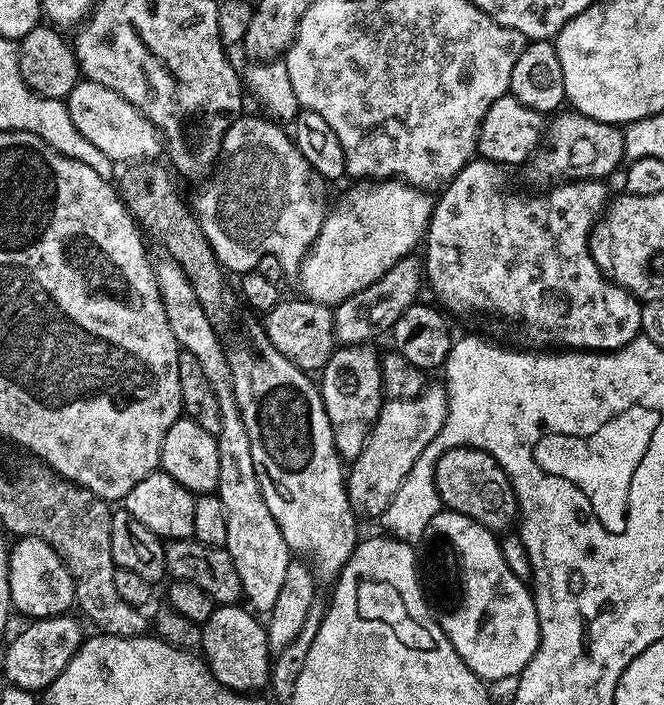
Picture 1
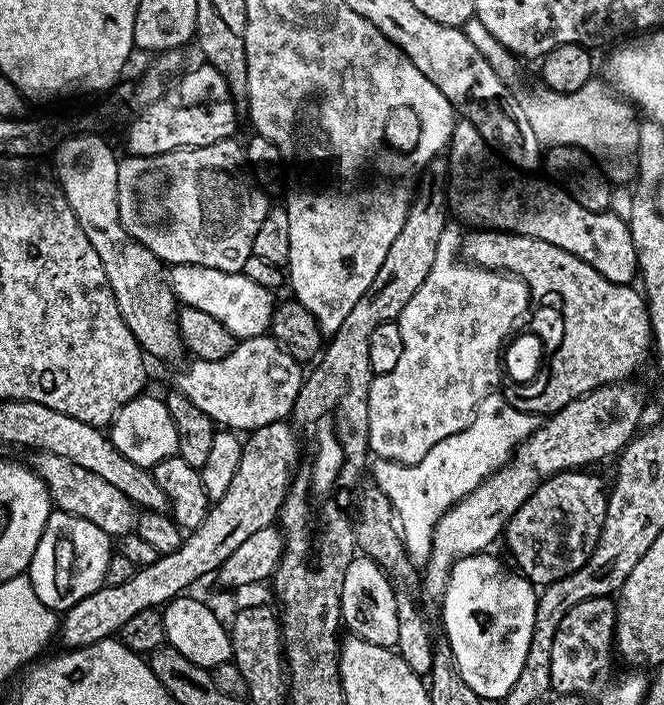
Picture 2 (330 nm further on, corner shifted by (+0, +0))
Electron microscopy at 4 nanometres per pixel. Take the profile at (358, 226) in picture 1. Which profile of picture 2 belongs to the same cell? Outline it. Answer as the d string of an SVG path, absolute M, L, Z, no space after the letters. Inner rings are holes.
M173 264L166 279L181 305L218 318L240 340L263 336L272 327L273 293L239 272L223 272L201 264Z

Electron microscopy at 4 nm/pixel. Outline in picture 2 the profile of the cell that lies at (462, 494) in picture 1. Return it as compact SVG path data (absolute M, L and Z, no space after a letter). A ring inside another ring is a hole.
M569 470L556 473L540 484L534 494L530 494L527 502L508 519L508 527L502 533L503 539L508 539L508 548L516 559L515 567L534 586L553 584L574 574L574 570L584 565L588 561L588 555L595 550L608 510L609 489L606 484L604 488L603 482L592 472L595 471Z

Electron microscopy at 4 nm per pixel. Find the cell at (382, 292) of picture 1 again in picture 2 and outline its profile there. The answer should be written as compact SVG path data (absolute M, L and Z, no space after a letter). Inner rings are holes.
M271 334L255 336L249 340L240 340L221 360L193 359L176 376L175 391L186 394L202 414L212 419L213 424L247 434L255 428L270 426L270 422L287 421L292 415L292 407L298 398L298 390L304 385L306 375L301 361L291 356Z

